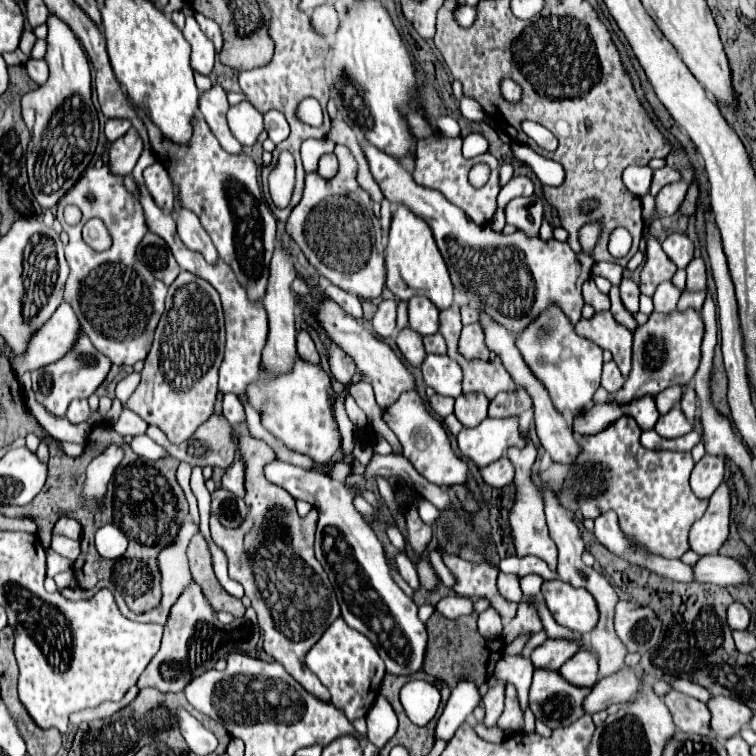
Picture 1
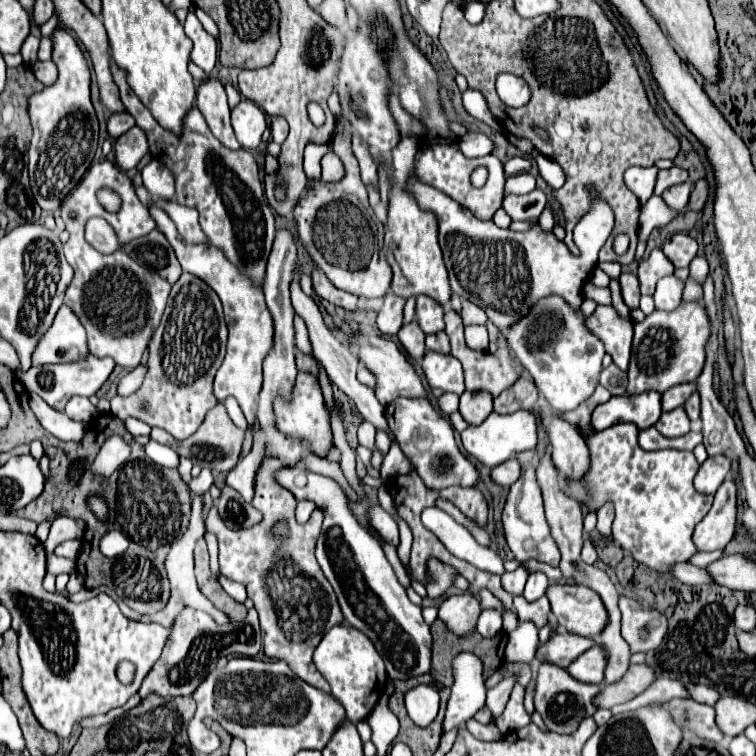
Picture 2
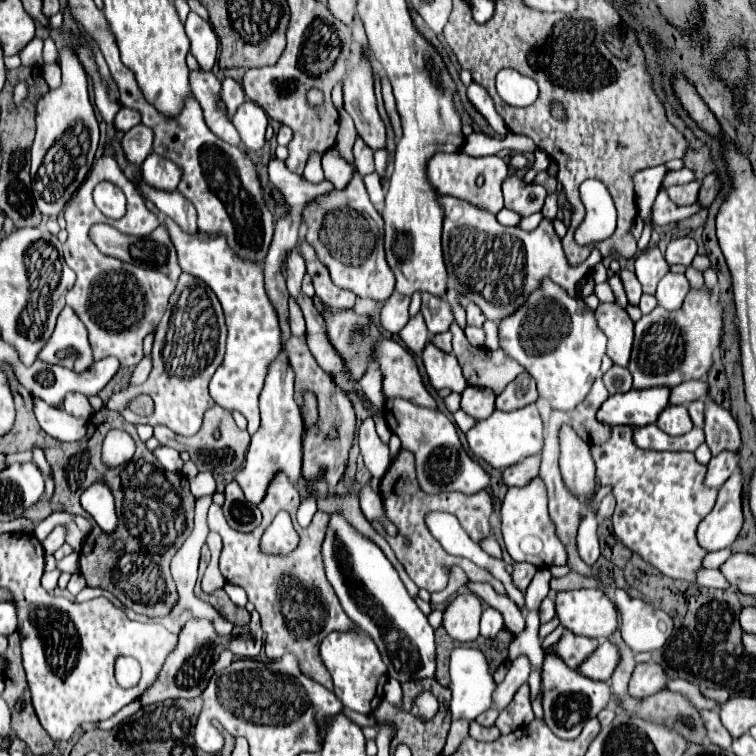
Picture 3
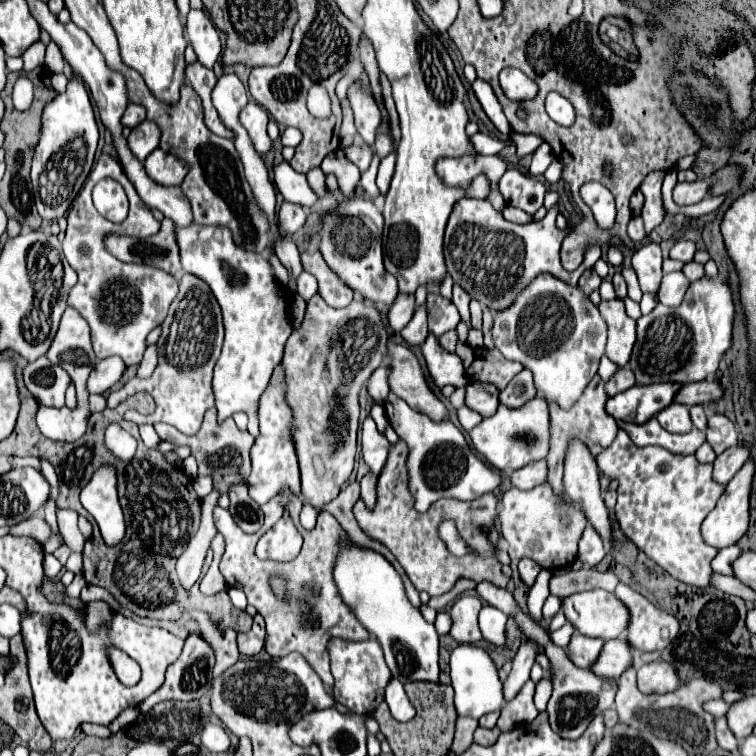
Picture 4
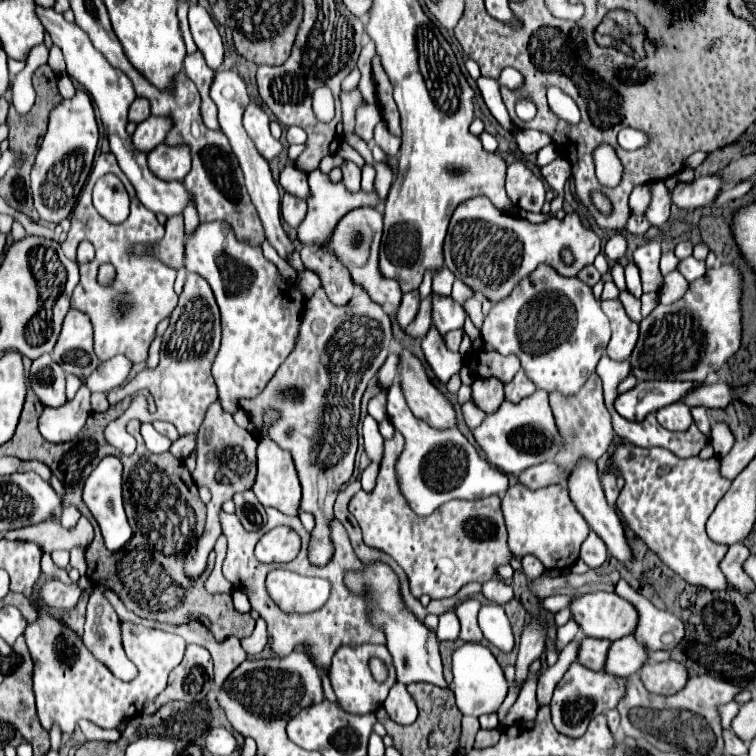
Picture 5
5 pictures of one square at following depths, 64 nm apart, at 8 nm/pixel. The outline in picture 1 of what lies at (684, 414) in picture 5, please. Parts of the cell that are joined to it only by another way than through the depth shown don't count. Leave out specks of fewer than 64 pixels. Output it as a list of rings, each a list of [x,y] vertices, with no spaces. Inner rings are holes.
[[[674,406],[668,414],[658,418],[654,430],[662,438],[680,438],[692,430],[692,424],[686,420],[684,412],[680,412],[680,406]]]

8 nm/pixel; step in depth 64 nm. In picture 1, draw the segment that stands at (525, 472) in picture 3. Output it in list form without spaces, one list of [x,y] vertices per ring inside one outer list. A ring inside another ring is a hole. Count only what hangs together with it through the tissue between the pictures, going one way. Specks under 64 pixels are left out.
[[[504,456],[496,460],[496,464],[490,464],[488,468],[482,470],[482,478],[486,484],[494,488],[502,488],[514,482],[514,464]]]

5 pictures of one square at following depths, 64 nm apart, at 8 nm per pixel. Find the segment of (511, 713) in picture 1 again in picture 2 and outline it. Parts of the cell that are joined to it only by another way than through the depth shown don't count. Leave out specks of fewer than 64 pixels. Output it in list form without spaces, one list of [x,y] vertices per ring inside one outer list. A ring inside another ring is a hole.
[[[516,684],[516,688],[512,690],[512,696],[506,704],[506,710],[496,718],[494,724],[500,728],[502,734],[514,732],[514,730],[530,724],[530,714],[524,708],[524,688],[520,684]]]

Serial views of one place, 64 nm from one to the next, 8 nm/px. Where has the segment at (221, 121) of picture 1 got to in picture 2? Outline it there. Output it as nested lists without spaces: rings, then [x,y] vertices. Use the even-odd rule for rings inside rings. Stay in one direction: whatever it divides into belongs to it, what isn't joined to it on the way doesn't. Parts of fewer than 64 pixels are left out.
[[[206,78],[196,86],[196,106],[200,108],[206,118],[206,124],[220,142],[224,142],[232,150],[240,148],[230,124],[230,108],[220,80]]]

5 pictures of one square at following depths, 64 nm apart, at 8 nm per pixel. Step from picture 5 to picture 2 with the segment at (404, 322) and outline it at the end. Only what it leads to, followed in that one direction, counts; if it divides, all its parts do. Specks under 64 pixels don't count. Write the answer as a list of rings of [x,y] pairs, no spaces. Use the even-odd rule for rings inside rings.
[[[386,294],[384,298],[384,306],[378,312],[378,328],[382,334],[398,334],[398,330],[402,328],[402,320],[404,320],[404,304],[406,298],[400,298],[396,294]]]

